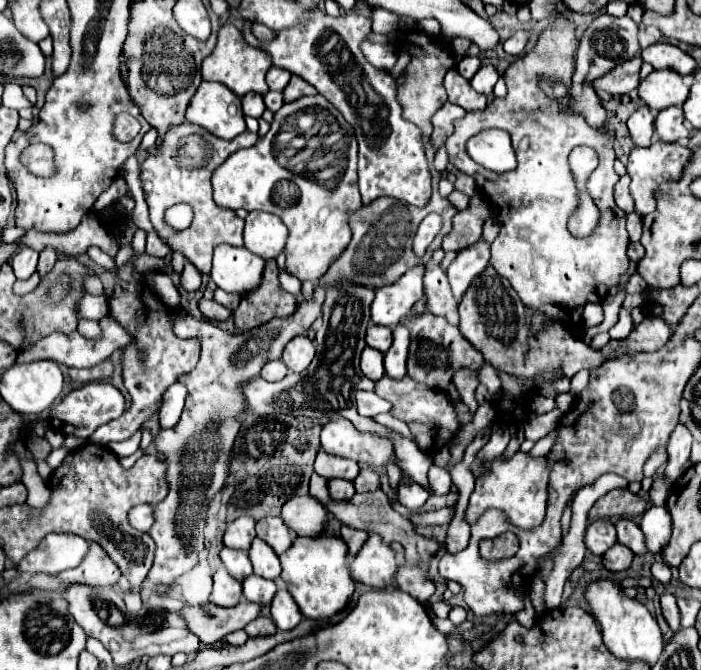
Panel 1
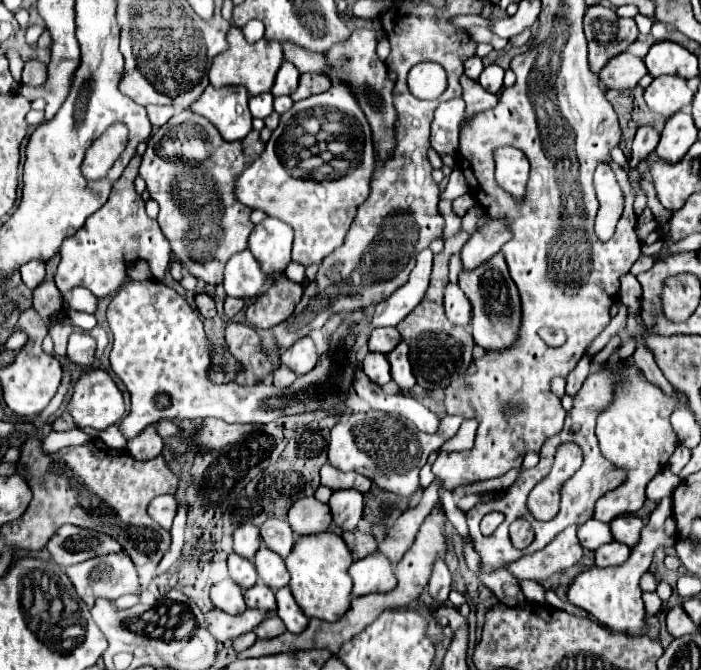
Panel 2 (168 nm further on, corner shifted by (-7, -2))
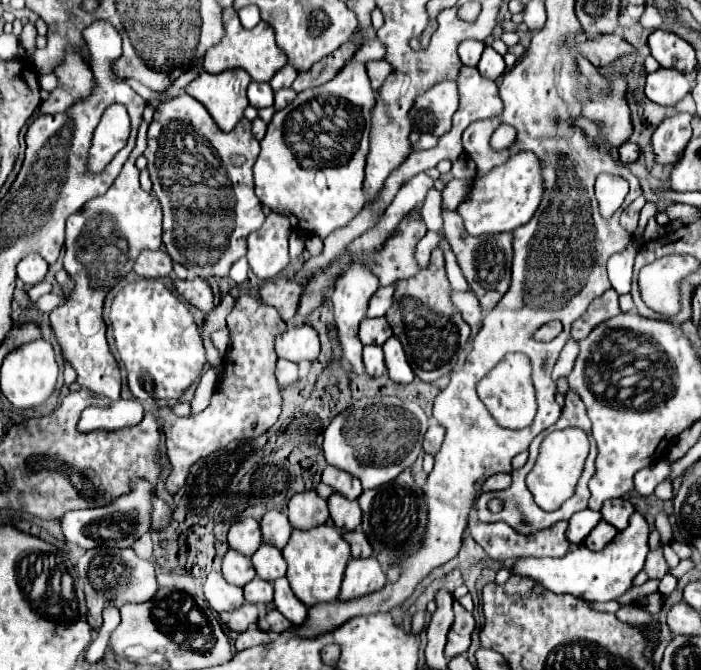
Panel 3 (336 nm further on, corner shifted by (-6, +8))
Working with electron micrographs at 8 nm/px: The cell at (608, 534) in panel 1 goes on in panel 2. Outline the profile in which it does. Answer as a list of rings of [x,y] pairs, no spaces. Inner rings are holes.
[[[588,520],[586,524],[582,524],[578,528],[578,540],[582,544],[582,548],[588,550],[596,550],[606,542],[612,542],[612,534],[610,534],[610,526],[602,524],[598,520]]]

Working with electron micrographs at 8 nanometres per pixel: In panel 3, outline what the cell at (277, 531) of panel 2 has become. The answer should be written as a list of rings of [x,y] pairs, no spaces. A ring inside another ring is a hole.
[[[269,510],[263,520],[261,520],[261,532],[263,532],[263,540],[267,544],[273,544],[275,548],[283,550],[285,544],[289,542],[291,536],[291,524],[287,514],[279,512],[279,510]]]

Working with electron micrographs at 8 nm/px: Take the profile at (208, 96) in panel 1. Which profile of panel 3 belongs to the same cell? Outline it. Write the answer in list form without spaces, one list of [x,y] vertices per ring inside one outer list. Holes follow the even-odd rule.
[[[225,70],[221,74],[201,72],[191,84],[187,84],[185,92],[199,100],[221,130],[229,132],[243,118],[243,110],[249,106],[247,102],[247,86],[251,76],[241,70]]]

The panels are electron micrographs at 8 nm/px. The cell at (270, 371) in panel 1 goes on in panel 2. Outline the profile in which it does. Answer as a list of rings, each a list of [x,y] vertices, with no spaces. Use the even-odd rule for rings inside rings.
[[[280,366],[280,368],[274,372],[274,386],[278,386],[278,388],[290,386],[294,380],[296,380],[296,374],[294,374],[290,368],[286,368],[286,366]]]

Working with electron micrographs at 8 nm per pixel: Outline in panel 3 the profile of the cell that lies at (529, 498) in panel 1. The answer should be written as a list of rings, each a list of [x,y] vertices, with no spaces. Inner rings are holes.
[[[581,428],[555,430],[545,436],[539,448],[535,468],[527,476],[527,488],[535,496],[535,502],[541,510],[557,510],[573,494],[573,488],[583,472],[587,454],[589,454],[589,440]]]

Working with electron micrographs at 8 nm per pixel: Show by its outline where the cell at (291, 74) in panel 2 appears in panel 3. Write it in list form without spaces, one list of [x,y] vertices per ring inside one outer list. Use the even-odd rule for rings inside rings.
[[[287,64],[287,66],[283,66],[275,76],[273,76],[273,80],[269,82],[271,84],[271,88],[273,90],[281,90],[281,88],[289,88],[291,84],[293,84],[293,80],[297,78],[297,68],[293,66],[293,64]]]

